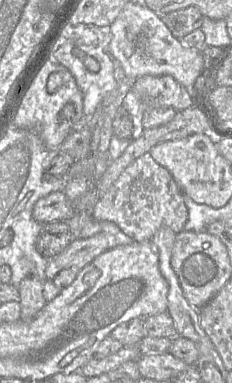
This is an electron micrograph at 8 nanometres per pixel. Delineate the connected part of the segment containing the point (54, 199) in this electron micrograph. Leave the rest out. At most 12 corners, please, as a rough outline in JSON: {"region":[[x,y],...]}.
{"region":[[63,191],[51,192],[34,205],[41,224],[67,220],[74,205]]}

